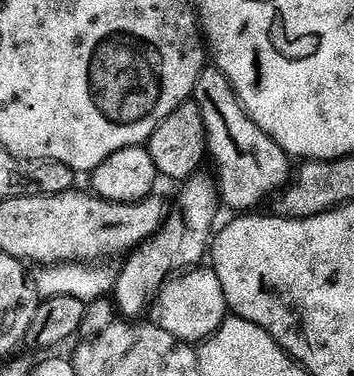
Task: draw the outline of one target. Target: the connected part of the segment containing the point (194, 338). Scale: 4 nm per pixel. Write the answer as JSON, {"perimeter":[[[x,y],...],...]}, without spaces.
{"perimeter":[[[192,268],[169,278],[159,291],[160,314],[165,318],[162,322],[164,330],[189,344],[200,344],[211,338],[229,313],[228,302],[224,298],[216,271],[211,268],[200,269]]]}

